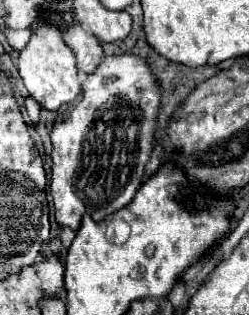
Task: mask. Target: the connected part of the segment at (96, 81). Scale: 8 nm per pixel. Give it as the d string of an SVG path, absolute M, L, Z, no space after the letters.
M107 55L95 73L87 75L83 99L69 111L67 121L55 121L51 129L51 195L59 225L77 229L83 213L103 219L133 199L155 145L159 107L161 85L145 57Z

